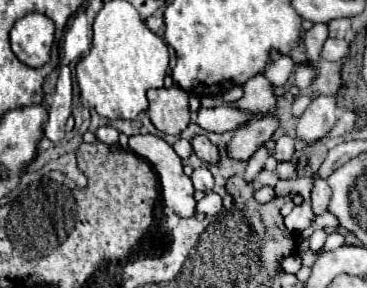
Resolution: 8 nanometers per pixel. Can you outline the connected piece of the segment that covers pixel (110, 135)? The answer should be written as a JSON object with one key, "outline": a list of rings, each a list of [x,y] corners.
{"outline":[[[103,125],[103,127],[99,127],[97,129],[97,139],[99,141],[103,141],[105,145],[113,145],[113,143],[117,143],[117,137],[119,137],[119,131],[115,129],[115,127],[109,127],[109,125]]]}

